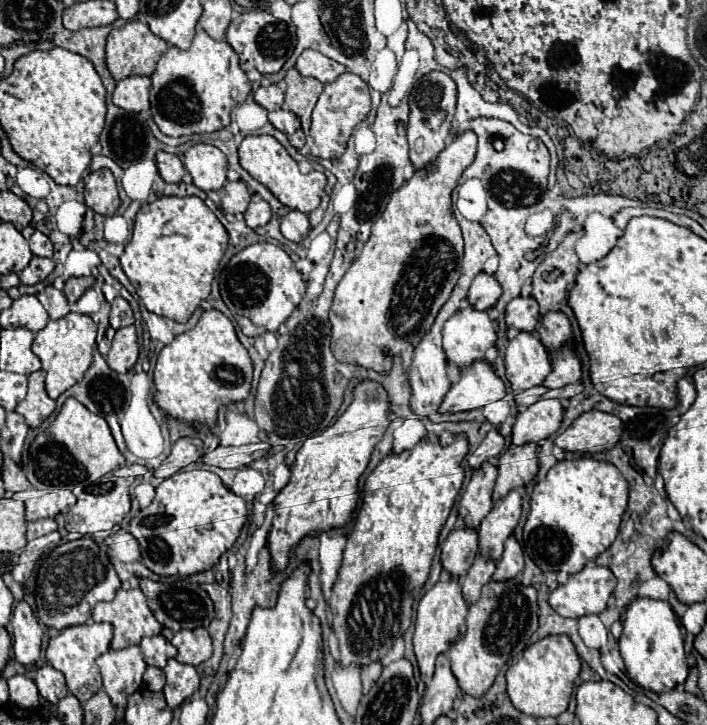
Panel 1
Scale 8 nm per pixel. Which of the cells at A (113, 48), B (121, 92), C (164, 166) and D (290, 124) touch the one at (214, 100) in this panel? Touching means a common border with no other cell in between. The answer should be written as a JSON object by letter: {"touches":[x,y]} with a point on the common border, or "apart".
{"A":{"touches":[158,59]},"B":{"touches":[149,94]},"C":"apart","D":"apart"}

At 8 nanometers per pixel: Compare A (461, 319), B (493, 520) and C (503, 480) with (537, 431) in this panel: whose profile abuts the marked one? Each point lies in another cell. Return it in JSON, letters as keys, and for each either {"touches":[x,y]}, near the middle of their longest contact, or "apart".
{"A":"apart","B":"apart","C":{"touches":[525,444]}}

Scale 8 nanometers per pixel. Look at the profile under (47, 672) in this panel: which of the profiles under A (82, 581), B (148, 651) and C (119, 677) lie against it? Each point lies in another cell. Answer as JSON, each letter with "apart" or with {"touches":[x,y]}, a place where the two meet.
{"A":"apart","B":"apart","C":"apart"}

